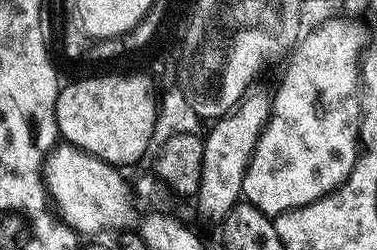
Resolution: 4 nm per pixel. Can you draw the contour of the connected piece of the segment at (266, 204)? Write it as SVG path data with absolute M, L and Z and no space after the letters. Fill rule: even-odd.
M348 18L329 19L296 44L289 68L272 96L272 115L255 145L254 155L243 177L244 202L270 217L322 199L349 176L359 154L359 58L360 22Z

